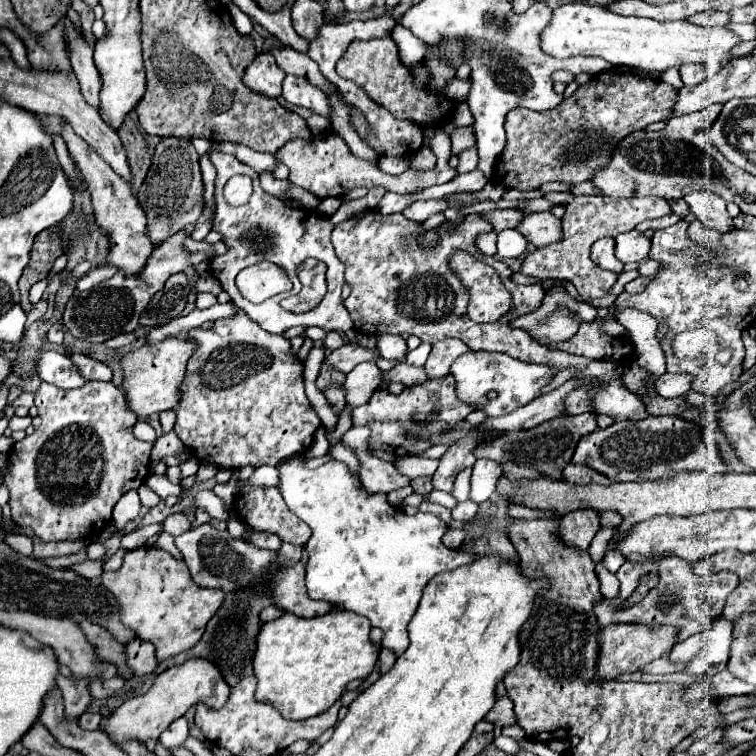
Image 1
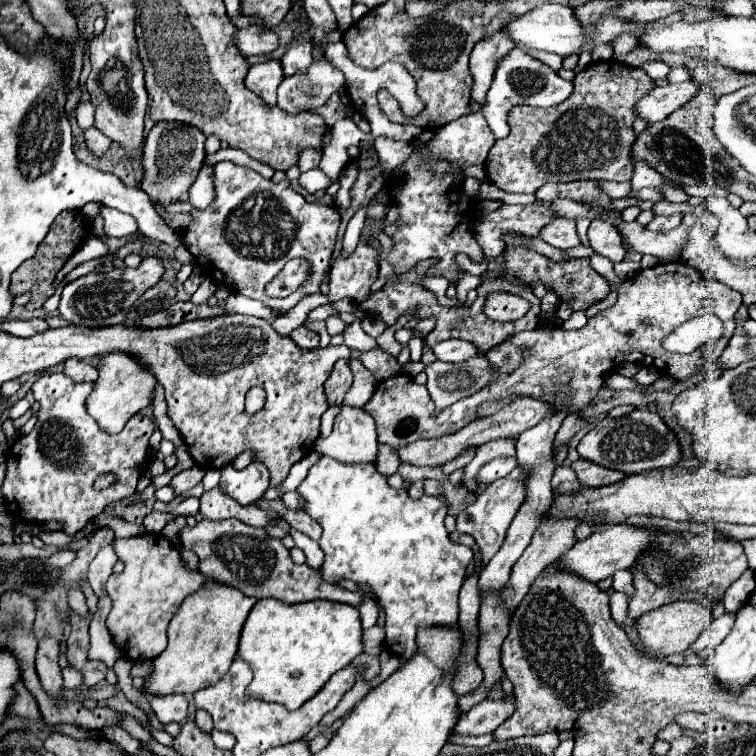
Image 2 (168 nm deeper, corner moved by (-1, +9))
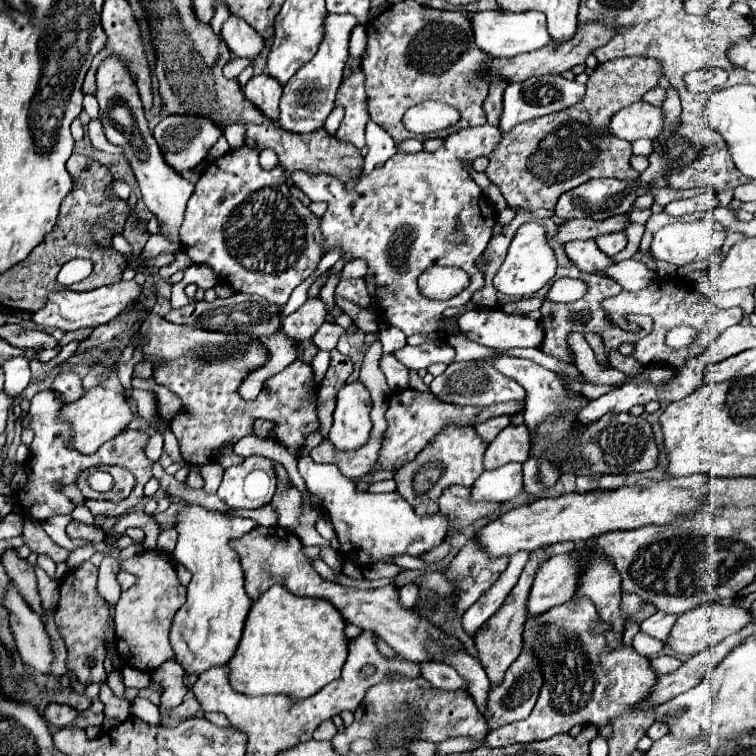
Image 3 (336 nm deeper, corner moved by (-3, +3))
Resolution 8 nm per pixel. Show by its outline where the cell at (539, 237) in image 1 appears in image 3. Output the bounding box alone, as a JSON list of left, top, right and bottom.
[566,241,614,273]

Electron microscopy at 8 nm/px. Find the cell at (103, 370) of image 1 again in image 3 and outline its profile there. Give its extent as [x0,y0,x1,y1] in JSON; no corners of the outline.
[50,373,84,403]

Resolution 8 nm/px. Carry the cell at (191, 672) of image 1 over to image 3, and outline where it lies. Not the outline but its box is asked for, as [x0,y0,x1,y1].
[170,503,256,675]

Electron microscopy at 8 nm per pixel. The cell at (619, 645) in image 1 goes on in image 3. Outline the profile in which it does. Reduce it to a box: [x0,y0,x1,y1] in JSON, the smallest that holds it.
[668,601,754,655]

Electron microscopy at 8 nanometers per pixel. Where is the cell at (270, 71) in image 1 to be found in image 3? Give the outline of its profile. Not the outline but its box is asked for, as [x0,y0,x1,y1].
[244,75,282,121]

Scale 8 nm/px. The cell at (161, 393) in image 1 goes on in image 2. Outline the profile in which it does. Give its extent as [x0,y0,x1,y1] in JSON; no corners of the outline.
[88,351,158,433]

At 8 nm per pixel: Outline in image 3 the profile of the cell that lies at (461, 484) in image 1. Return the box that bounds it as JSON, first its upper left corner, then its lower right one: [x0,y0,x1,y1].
[484,425,530,469]

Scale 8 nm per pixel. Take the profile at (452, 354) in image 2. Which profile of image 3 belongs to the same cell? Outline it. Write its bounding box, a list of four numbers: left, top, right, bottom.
[392,343,454,371]

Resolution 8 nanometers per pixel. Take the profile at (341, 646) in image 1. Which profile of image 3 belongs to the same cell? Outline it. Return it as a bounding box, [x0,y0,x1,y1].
[228,583,348,699]

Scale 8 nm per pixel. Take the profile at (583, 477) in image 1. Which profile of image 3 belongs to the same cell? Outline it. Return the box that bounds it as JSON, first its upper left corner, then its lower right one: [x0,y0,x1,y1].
[598,475,626,489]

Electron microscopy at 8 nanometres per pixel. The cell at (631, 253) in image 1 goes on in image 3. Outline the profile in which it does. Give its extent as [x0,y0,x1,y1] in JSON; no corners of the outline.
[652,217,726,267]

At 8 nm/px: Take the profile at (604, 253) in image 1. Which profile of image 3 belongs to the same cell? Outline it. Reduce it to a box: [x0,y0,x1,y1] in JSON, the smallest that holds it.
[596,233,628,257]

